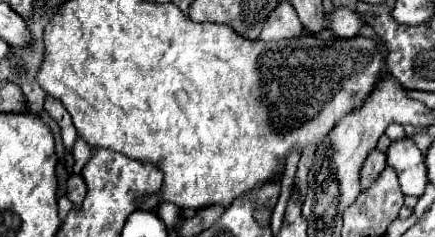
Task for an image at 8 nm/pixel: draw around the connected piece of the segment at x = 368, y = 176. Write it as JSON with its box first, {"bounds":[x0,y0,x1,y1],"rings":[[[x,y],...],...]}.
{"bounds":[361,149,387,191],"rings":[[[373,149],[369,155],[367,155],[367,159],[365,159],[365,163],[363,163],[363,169],[361,169],[361,189],[365,191],[369,185],[373,185],[373,181],[377,181],[377,177],[379,177],[379,173],[387,167],[387,161],[385,161],[385,153],[381,153],[381,151],[377,151],[377,149]]]}

